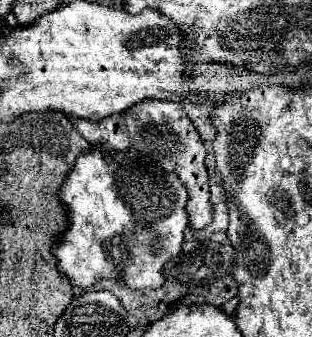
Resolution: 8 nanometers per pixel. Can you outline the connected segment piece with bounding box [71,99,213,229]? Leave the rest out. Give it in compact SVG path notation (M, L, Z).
M141 101L123 113L115 113L103 121L87 121L87 119L71 119L75 129L91 143L99 145L103 151L119 149L127 151L135 147L141 153L151 155L165 171L173 171L185 183L189 201L187 213L189 221L195 229L205 229L213 219L213 207L209 201L209 177L205 169L205 147L185 115L183 107L173 101Z

